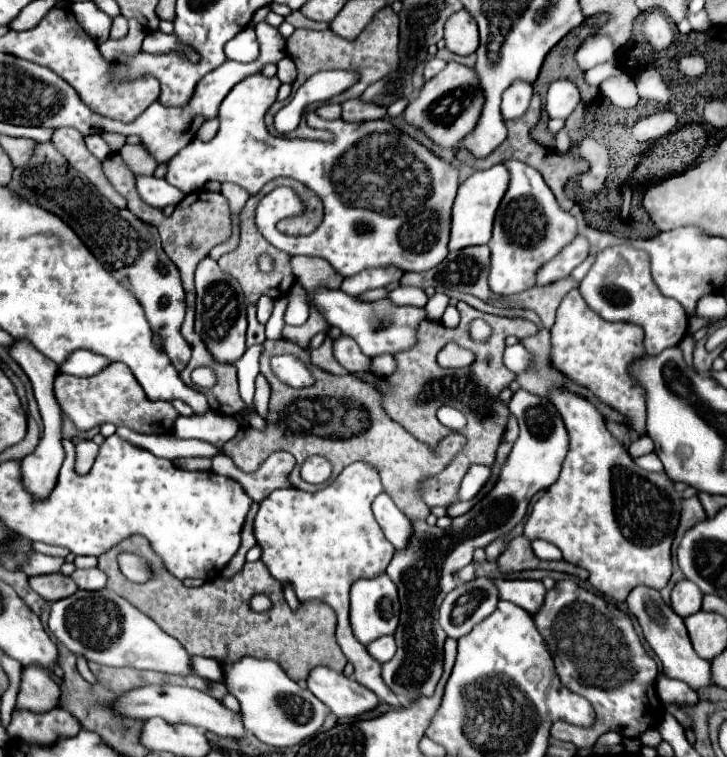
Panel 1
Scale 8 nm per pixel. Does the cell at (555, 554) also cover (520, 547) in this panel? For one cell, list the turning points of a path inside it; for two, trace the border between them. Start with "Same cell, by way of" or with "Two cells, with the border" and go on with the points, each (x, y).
Two cells, with the border (531, 542), (534, 554), (539, 559), (554, 562), (563, 560)

